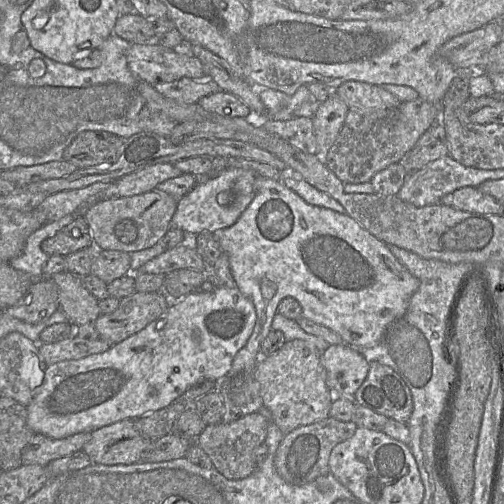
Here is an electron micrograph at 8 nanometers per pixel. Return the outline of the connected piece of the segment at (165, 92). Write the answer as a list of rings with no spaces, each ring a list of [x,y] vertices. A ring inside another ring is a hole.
[[[181,78],[172,82],[161,82],[154,88],[164,97],[170,98],[180,104],[196,104],[200,99],[221,89],[209,78],[194,80]]]

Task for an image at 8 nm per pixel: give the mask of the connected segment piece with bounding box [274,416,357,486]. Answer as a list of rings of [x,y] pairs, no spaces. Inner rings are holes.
[[[329,416],[315,423],[300,426],[284,435],[274,457],[274,465],[279,476],[288,484],[301,486],[327,475],[332,449],[353,436],[357,425],[353,421],[343,422]]]

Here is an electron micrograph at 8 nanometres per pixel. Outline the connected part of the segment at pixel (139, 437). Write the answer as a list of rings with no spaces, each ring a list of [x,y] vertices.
[[[124,419],[93,430],[82,450],[94,464],[133,464],[140,461],[150,443],[137,428],[135,419]]]

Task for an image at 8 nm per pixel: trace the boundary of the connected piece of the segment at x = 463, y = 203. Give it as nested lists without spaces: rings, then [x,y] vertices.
[[[478,187],[460,188],[444,196],[440,204],[484,215],[502,215],[503,210],[495,198],[483,193]]]

